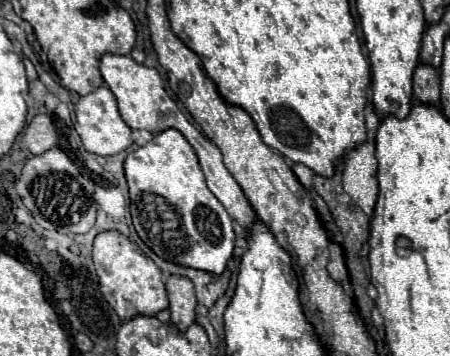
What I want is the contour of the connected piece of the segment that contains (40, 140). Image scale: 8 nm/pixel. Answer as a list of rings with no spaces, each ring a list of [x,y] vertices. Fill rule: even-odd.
[[[38,114],[22,132],[22,142],[32,154],[42,154],[56,146],[58,134],[48,114]]]

